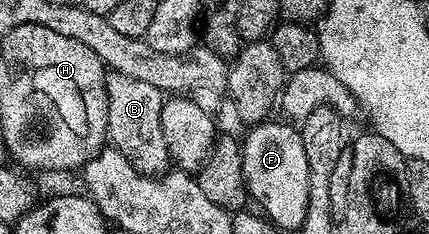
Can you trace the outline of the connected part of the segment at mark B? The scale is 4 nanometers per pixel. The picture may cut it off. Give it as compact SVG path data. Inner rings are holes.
M113 71L107 72L105 85L109 144L119 149L124 159L128 159L132 167L136 167L136 171L151 175L167 172L171 159L164 131L160 131L160 111L164 100L162 92L152 87L152 83L140 83L140 79L128 79L128 75Z

